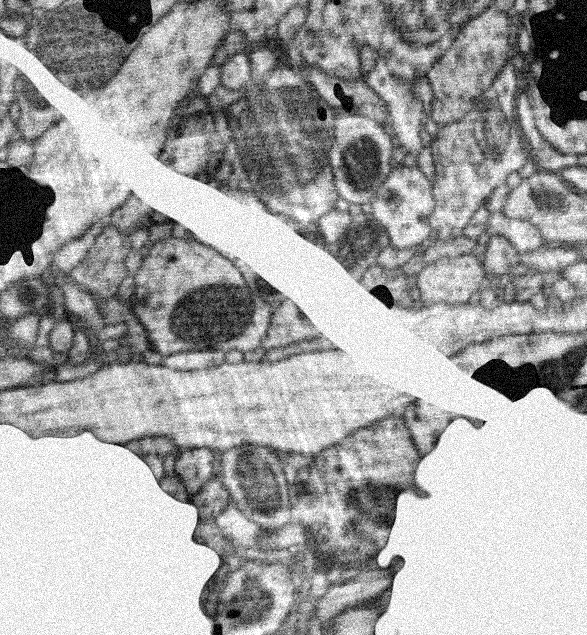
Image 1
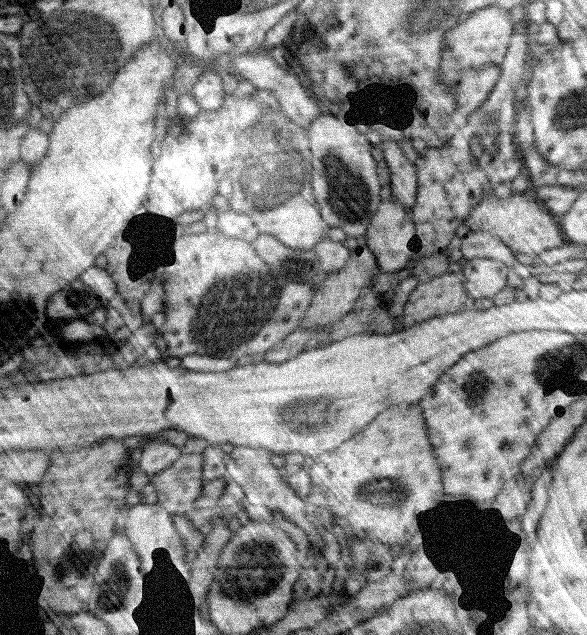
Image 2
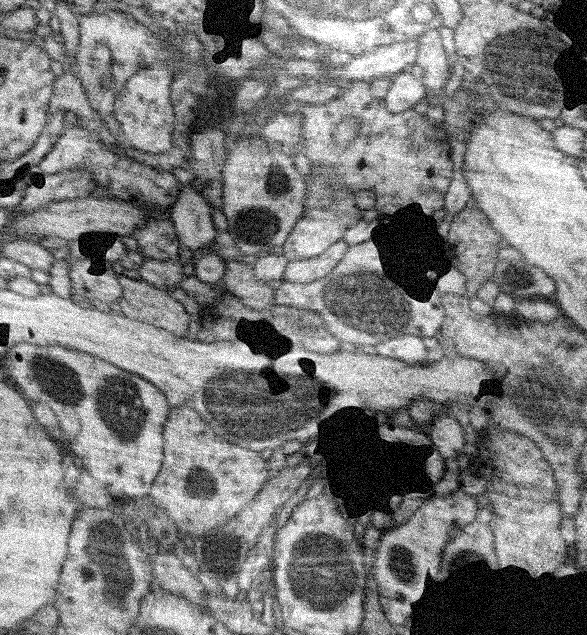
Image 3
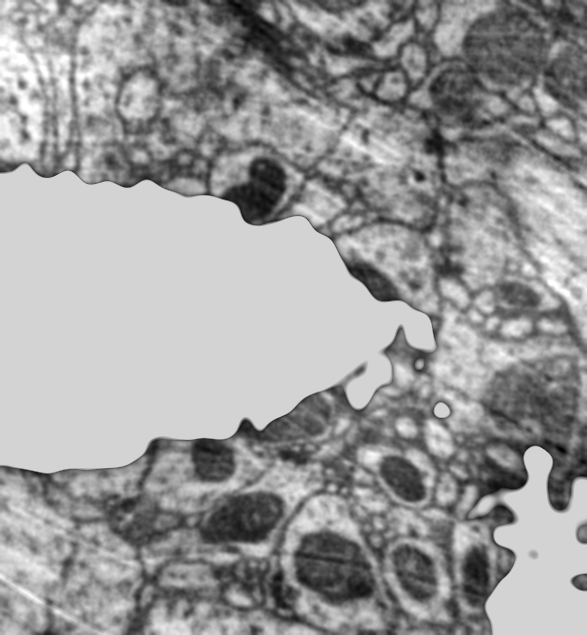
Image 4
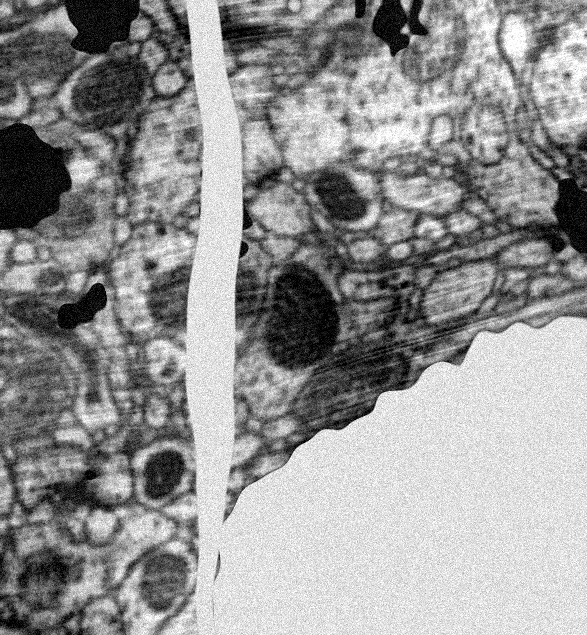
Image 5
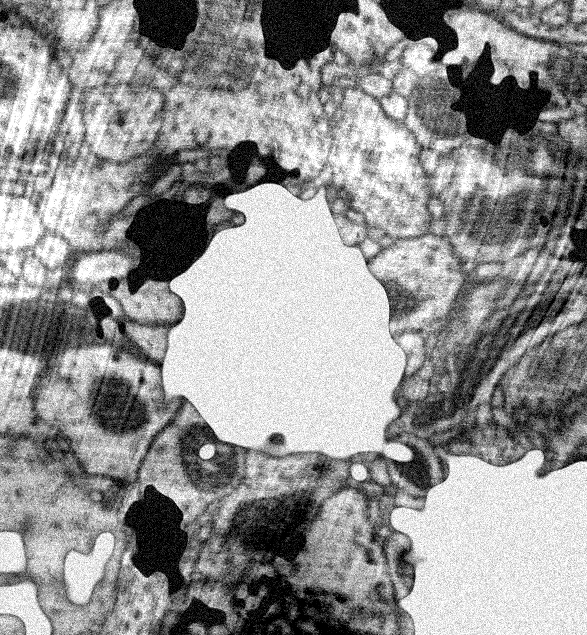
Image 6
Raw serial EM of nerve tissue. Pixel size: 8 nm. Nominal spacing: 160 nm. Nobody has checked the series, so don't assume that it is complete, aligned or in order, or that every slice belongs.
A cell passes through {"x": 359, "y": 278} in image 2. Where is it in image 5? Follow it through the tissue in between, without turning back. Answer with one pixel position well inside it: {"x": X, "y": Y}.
{"x": 397, "y": 225}

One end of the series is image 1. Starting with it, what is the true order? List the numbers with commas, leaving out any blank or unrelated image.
1, 2, 3, 4, 5, 6

